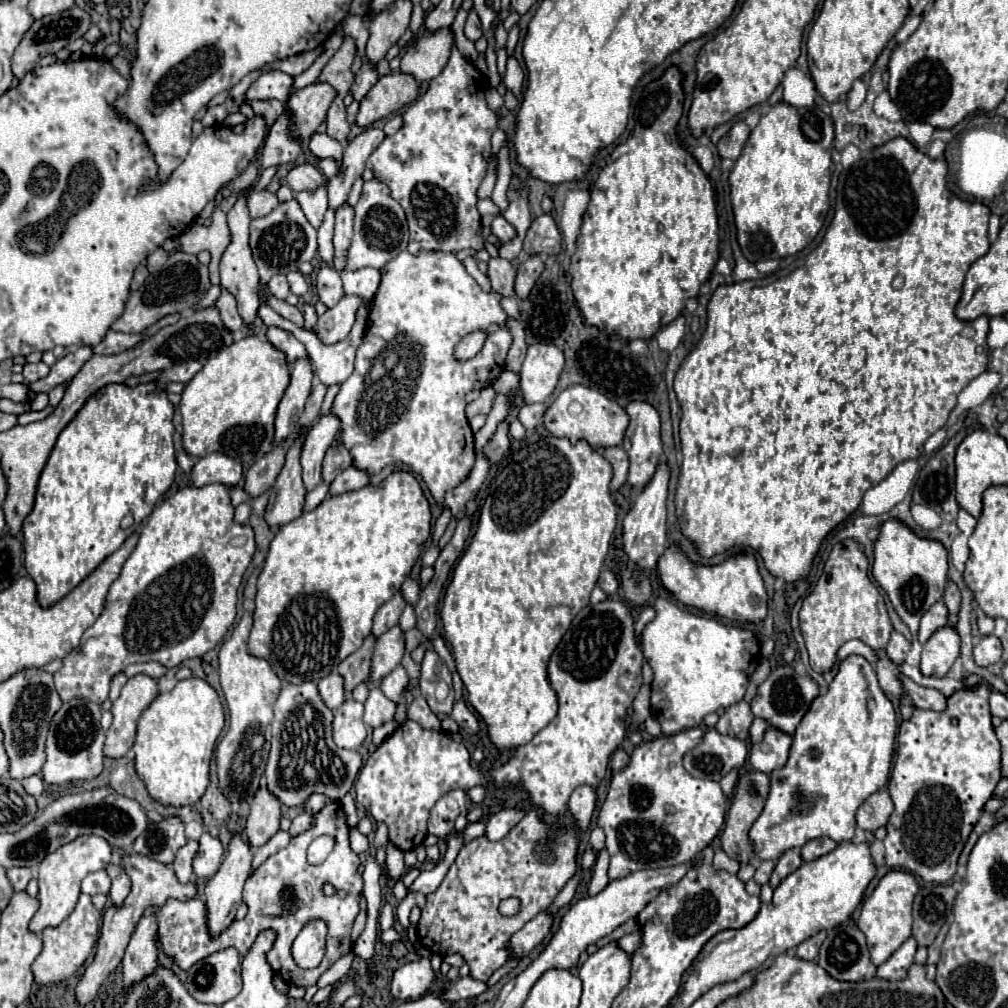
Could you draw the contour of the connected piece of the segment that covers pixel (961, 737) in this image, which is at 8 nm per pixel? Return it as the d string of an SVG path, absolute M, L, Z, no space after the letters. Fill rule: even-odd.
M982 681L974 689L960 689L952 693L946 699L944 711L914 709L912 717L900 723L896 759L888 781L894 811L886 823L888 833L884 837L884 859L890 869L908 869L930 883L946 883L954 877L958 855L980 819L984 803L992 797L992 791L1000 781L1000 743L992 727L988 705L990 693L990 687Z

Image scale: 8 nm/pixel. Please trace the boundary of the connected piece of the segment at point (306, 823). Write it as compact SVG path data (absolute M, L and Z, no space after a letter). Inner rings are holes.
M302 811L300 815L296 815L294 819L292 819L292 825L290 825L290 835L294 837L294 835L300 835L300 833L304 833L308 827L312 825L312 815L310 813L306 813L306 811Z

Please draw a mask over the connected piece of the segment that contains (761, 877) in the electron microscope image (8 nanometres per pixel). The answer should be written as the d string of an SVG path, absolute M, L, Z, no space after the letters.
M760 861L758 863L758 867L756 867L756 873L754 873L754 881L758 883L758 885L764 885L764 883L768 883L768 879L770 879L770 873L772 873L772 869L774 869L774 861Z

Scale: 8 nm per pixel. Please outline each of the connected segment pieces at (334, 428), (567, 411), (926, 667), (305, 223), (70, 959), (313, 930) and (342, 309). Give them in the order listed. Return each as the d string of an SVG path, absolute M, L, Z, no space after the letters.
M330 411L322 415L306 433L302 451L300 451L300 465L302 465L302 477L308 491L312 491L322 481L322 459L330 443L334 441L338 433L340 421Z
M572 385L564 389L556 401L544 413L546 429L556 437L568 437L570 443L588 441L592 449L602 447L616 447L622 445L626 427L628 427L628 413L616 401L604 397L600 391L588 389L584 385Z
M950 625L940 627L924 643L920 671L922 671L922 675L944 677L958 655L960 655L960 635Z
M296 199L280 203L266 217L254 219L250 223L250 247L252 247L252 255L254 255L254 261L260 271L260 281L266 283L266 281L270 281L270 277L274 277L278 273L298 271L300 263L312 261L316 255L316 247L318 247L316 235L318 235L318 231L310 225L310 221L306 219L306 215Z
M80 895L74 911L56 927L46 927L42 931L42 951L36 957L36 961L32 963L32 973L34 973L34 981L38 985L52 985L52 983L60 983L64 979L68 979L92 953L96 941L98 941L98 927L100 927L100 911L94 909L90 895Z
M312 919L304 925L292 945L292 957L298 967L314 969L320 965L326 953L326 933L328 927L324 919Z
M344 295L338 305L334 305L324 315L320 315L318 323L316 323L316 333L318 333L320 341L326 345L342 341L350 333L360 305L362 305L362 297Z

